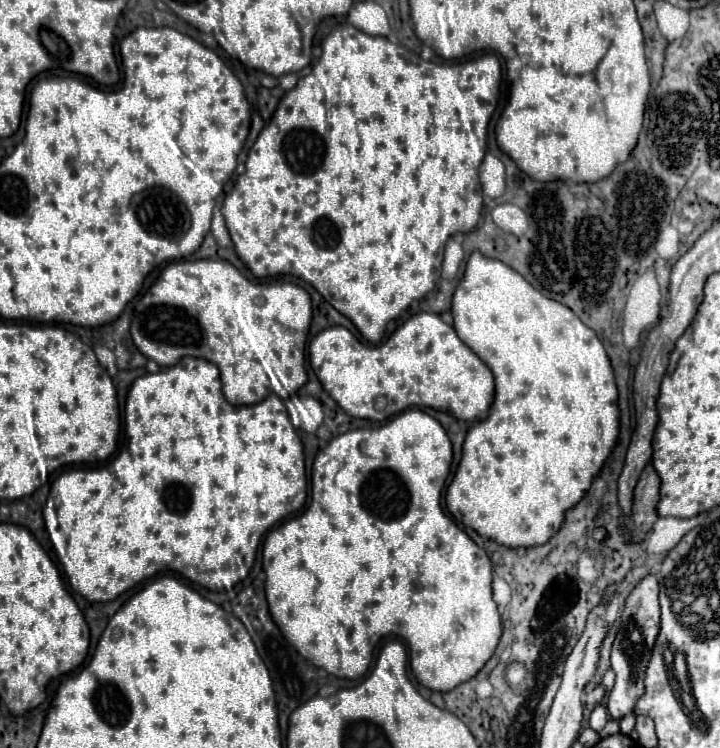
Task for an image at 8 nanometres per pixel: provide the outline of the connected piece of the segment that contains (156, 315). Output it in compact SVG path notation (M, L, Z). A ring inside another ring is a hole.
M181 260L171 262L137 302L131 320L131 336L141 354L155 360L161 368L175 366L183 356L203 358L217 364L227 402L233 406L251 406L272 393L286 400L307 384L305 344L311 318L311 298L297 284L253 284L225 260Z

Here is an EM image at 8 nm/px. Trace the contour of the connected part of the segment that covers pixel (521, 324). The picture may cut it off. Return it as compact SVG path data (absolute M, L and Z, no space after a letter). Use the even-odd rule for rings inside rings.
M473 252L467 260L465 276L453 294L451 314L455 320L453 328L455 328L457 336L461 338L461 342L467 344L493 372L493 376L495 376L495 402L491 406L489 418L477 422L467 432L467 438L463 444L463 458L461 458L459 468L455 472L455 478L449 484L447 494L445 494L447 510L453 514L455 520L461 520L467 528L473 528L477 534L481 534L481 536L485 536L501 546L531 548L531 546L547 544L561 530L561 526L565 522L565 512L581 502L581 498L591 488L591 482L601 472L607 456L617 446L617 440L619 440L619 404L617 404L619 390L615 384L611 362L605 354L601 340L593 334L593 330L589 330L573 314L573 310L569 310L567 306L561 306L559 302L545 298L541 292L533 290L533 286L529 286L529 282L525 282L525 278L521 278L521 274L517 274L513 268L509 268L503 262L497 262L493 258L485 258L481 252Z

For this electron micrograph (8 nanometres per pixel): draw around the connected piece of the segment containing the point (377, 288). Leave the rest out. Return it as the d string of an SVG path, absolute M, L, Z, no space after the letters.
M349 24L333 28L333 32L323 42L323 54L319 62L313 66L309 76L303 76L297 86L281 98L271 122L261 130L247 154L245 172L237 178L231 194L225 196L221 212L225 216L237 256L257 278L291 274L309 282L337 312L347 316L357 326L365 340L379 342L389 320L397 318L413 300L425 298L437 286L441 278L443 252L449 238L457 232L471 232L481 218L483 196L479 184L479 166L485 158L487 126L499 100L499 80L501 64L495 54L483 54L467 62L441 66L421 60L411 50L391 44L387 38L367 36Z

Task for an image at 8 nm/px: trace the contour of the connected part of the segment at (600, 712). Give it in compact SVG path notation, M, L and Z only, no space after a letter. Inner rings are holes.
M601 702L599 706L595 706L595 710L591 712L589 719L589 726L593 730L600 732L607 724L607 710L605 710L605 704Z

